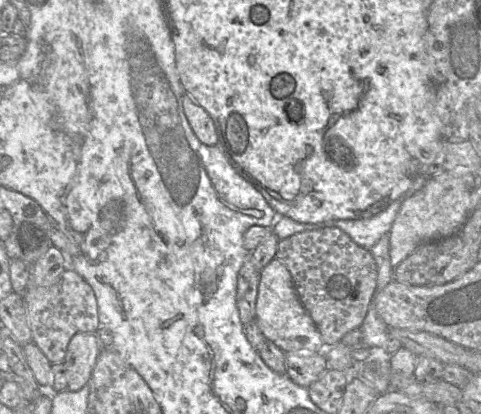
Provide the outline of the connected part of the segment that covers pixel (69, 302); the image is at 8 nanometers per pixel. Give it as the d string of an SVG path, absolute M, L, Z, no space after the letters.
M67 268L56 282L47 287L28 287L23 293L32 342L53 365L64 361L68 344L77 333L96 333L100 328L97 298L90 284L75 270Z

